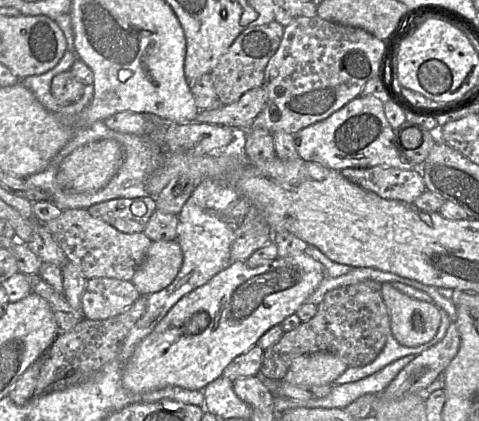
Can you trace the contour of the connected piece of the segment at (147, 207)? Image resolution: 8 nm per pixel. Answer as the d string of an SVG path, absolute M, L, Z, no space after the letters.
M155 197L117 198L91 205L89 213L124 233L143 232L156 211Z

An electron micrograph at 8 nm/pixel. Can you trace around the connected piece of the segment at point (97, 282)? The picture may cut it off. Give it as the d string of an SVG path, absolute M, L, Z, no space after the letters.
M109 277L87 279L81 298L84 318L107 319L131 306L140 297L131 280Z

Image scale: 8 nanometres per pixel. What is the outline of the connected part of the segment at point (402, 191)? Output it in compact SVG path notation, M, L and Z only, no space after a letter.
M374 166L345 168L340 172L352 183L384 199L413 203L426 191L424 176L415 169Z

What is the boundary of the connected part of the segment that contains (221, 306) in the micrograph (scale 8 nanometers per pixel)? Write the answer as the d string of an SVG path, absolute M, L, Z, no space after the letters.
M306 253L288 256L285 258L277 258L270 263L254 268L249 267L246 264L246 261L232 261L224 270L221 270L219 273L214 275L207 283L183 296L168 311L153 331L139 342L123 367L121 378L122 387L133 394L147 393L170 386L177 386L188 390L203 390L207 385L220 378L227 365L230 364L237 356L246 353L251 347L256 345L260 337L270 328L280 325L284 319L296 313L299 307L306 302L308 297L316 290L325 277L326 274L322 264Z

